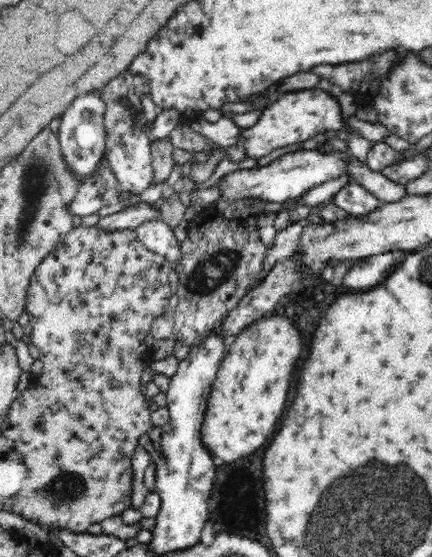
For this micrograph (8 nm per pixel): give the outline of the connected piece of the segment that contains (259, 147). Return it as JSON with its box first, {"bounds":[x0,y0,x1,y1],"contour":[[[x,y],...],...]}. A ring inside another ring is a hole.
{"bounds":[235,88,343,159],"contour":[[[322,88],[308,89],[298,92],[286,92],[282,95],[278,95],[276,100],[269,106],[262,110],[260,117],[254,125],[246,128],[242,128],[239,131],[239,136],[235,141],[235,145],[240,147],[245,153],[245,157],[250,159],[260,159],[260,157],[266,157],[268,153],[272,153],[275,149],[280,147],[286,147],[286,145],[292,145],[292,143],[304,143],[304,141],[310,141],[310,139],[316,137],[318,133],[324,133],[324,131],[338,131],[343,128],[342,116],[340,116],[340,106],[336,101],[336,98],[332,95],[328,95]]]}

